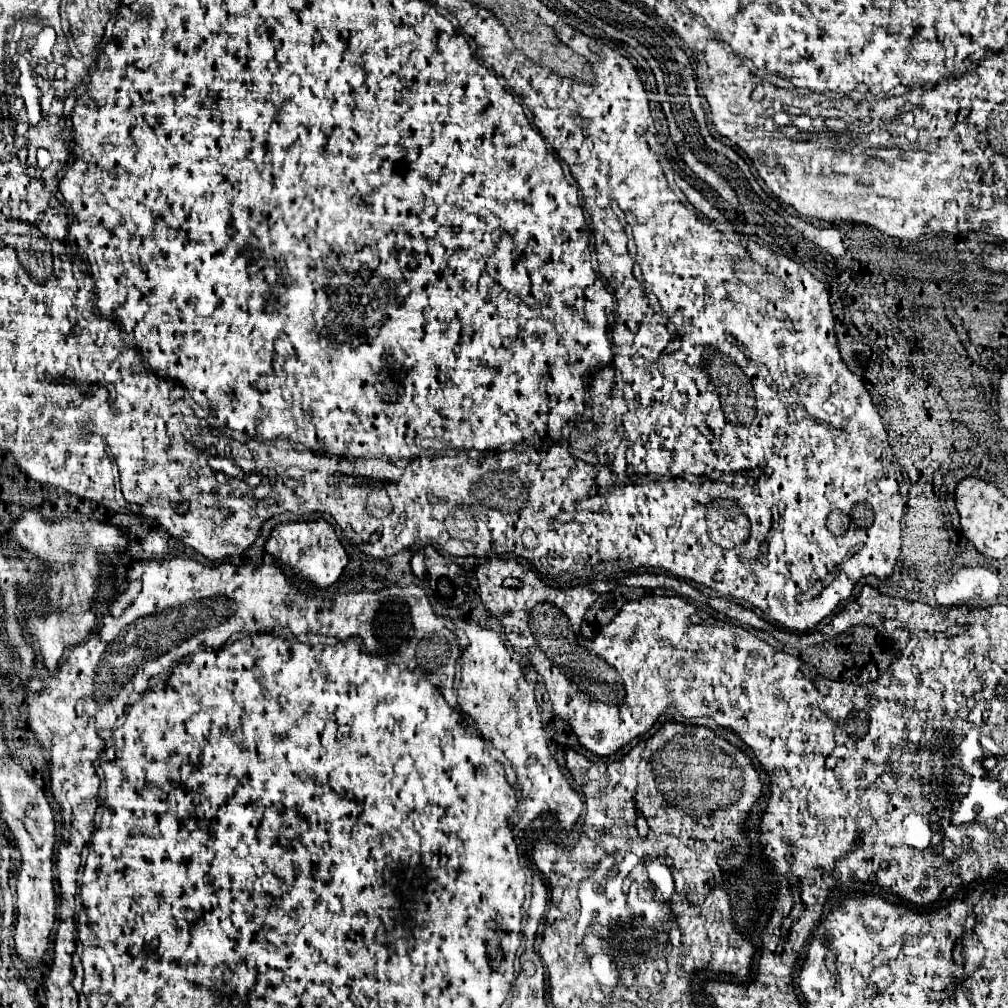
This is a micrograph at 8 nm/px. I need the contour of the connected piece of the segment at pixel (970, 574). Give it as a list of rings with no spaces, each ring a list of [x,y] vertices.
[[[976,566],[976,568],[956,570],[950,582],[940,584],[934,590],[934,596],[940,606],[956,606],[974,598],[990,600],[998,596],[998,592],[1000,592],[998,576],[988,568]]]

